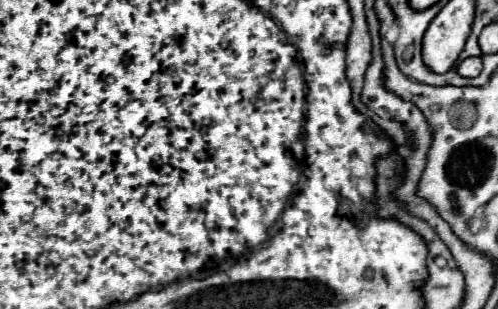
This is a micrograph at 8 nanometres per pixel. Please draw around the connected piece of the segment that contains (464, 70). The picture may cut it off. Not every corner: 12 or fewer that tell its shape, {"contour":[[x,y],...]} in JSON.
{"contour":[[469,57],[457,65],[461,77],[477,77],[481,59]]}

